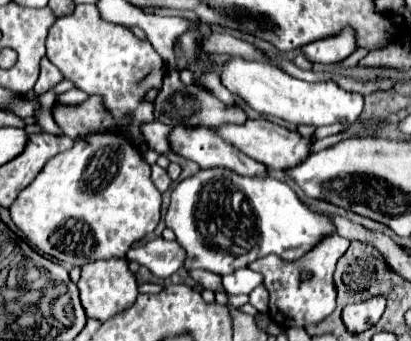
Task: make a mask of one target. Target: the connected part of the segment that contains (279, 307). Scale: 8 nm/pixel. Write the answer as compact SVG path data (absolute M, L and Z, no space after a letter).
M326 235L314 251L308 251L304 259L296 259L294 263L286 263L284 259L278 259L278 255L266 255L248 267L252 271L262 273L264 287L270 293L270 317L272 321L280 325L310 325L320 323L336 309L336 287L334 287L334 267L340 255L346 253L350 241L336 235Z

